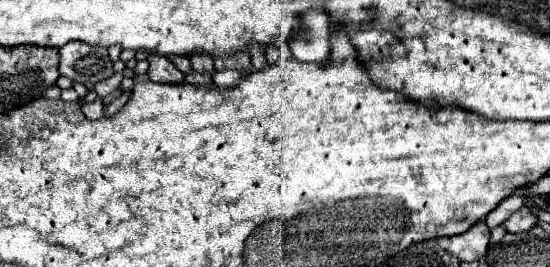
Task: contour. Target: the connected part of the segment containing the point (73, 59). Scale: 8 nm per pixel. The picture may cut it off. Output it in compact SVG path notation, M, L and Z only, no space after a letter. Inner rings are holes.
M71 42L59 48L59 56L61 56L59 64L61 76L81 82L87 88L113 76L113 64L109 60L107 48L103 46Z

